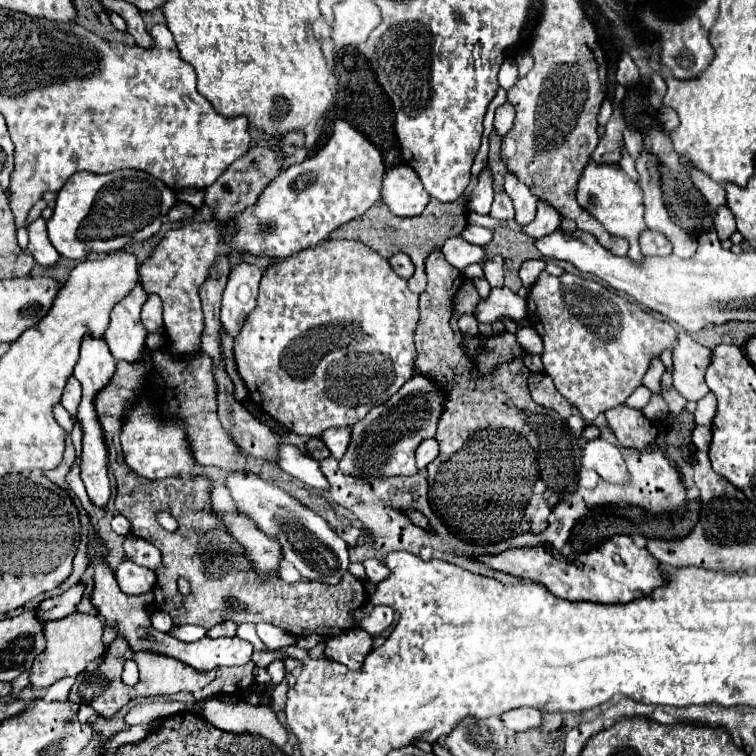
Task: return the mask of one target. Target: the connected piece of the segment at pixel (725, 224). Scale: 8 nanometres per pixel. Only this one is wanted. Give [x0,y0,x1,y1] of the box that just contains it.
[715,206,735,240]

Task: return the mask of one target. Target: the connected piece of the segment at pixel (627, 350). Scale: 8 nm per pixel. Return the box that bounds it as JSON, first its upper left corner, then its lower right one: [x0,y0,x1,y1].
[527,272,677,422]

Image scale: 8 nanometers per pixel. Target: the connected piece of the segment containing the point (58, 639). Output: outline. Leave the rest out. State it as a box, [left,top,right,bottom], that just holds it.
[31,612,107,688]

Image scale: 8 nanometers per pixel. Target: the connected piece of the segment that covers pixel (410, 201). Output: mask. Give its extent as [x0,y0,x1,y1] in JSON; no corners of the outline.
[383,164,429,216]

